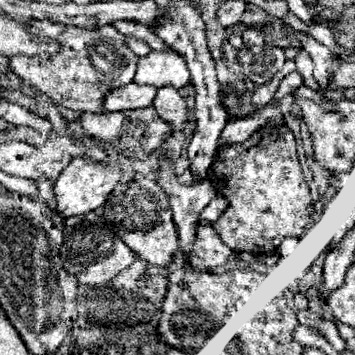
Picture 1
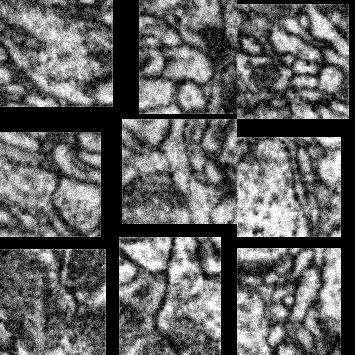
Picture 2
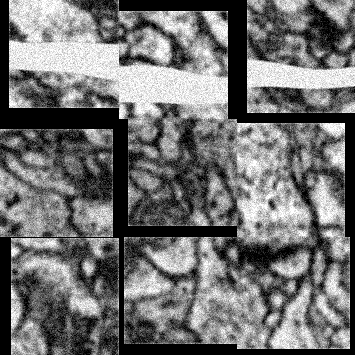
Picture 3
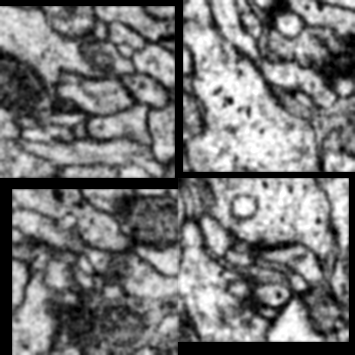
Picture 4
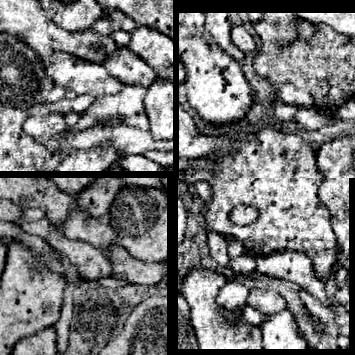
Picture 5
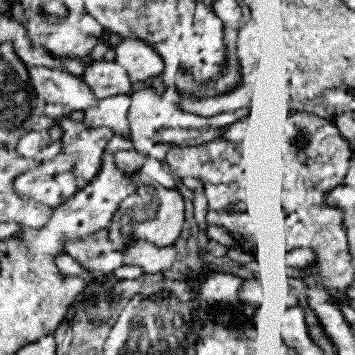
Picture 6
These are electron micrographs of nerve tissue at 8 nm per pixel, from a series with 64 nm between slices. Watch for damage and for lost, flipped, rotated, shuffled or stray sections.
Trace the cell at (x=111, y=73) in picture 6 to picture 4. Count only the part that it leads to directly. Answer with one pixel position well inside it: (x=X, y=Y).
(x=147, y=91)

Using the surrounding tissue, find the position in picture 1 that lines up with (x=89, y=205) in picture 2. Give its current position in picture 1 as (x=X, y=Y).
(x=95, y=182)

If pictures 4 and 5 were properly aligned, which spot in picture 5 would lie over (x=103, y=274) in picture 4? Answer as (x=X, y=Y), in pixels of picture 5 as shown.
(x=80, y=262)

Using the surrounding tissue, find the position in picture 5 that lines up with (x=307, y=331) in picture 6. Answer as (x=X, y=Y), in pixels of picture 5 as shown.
(x=288, y=336)

